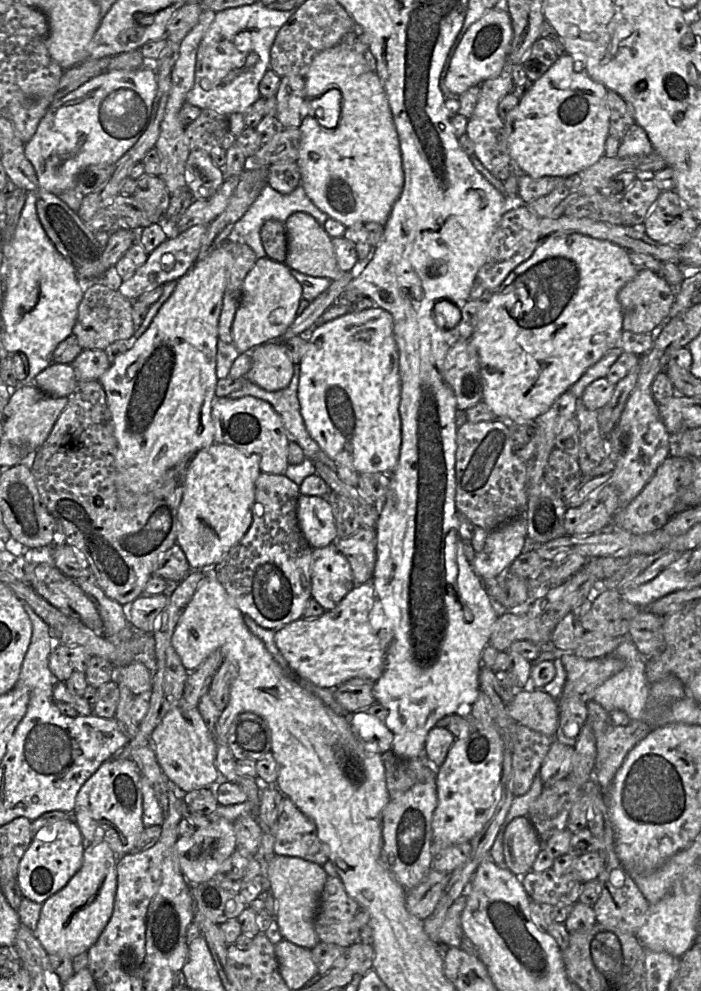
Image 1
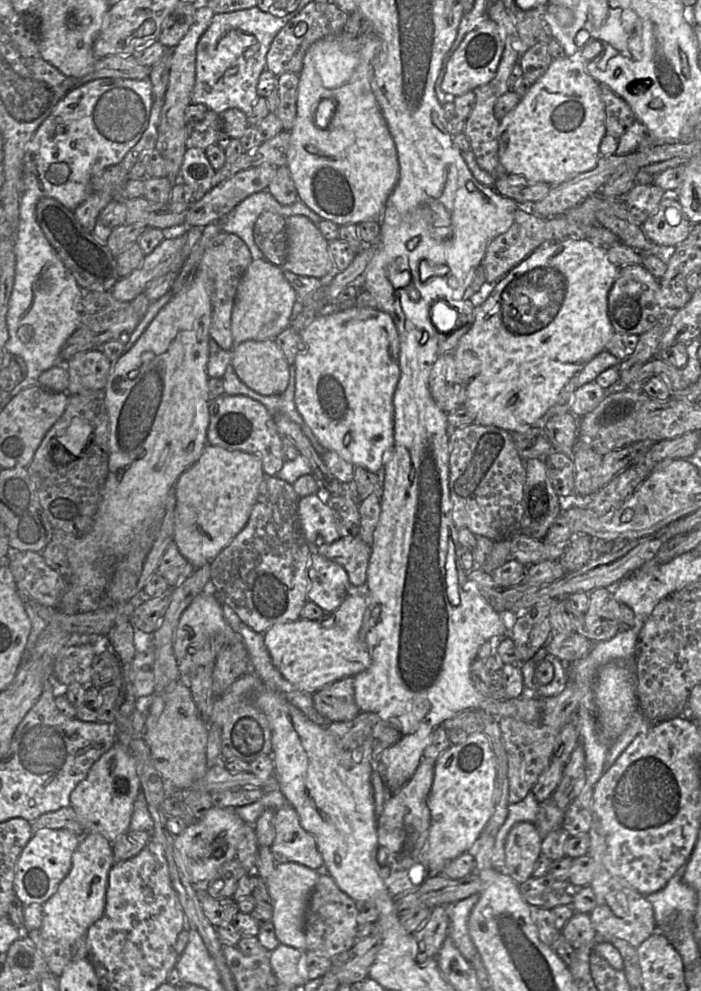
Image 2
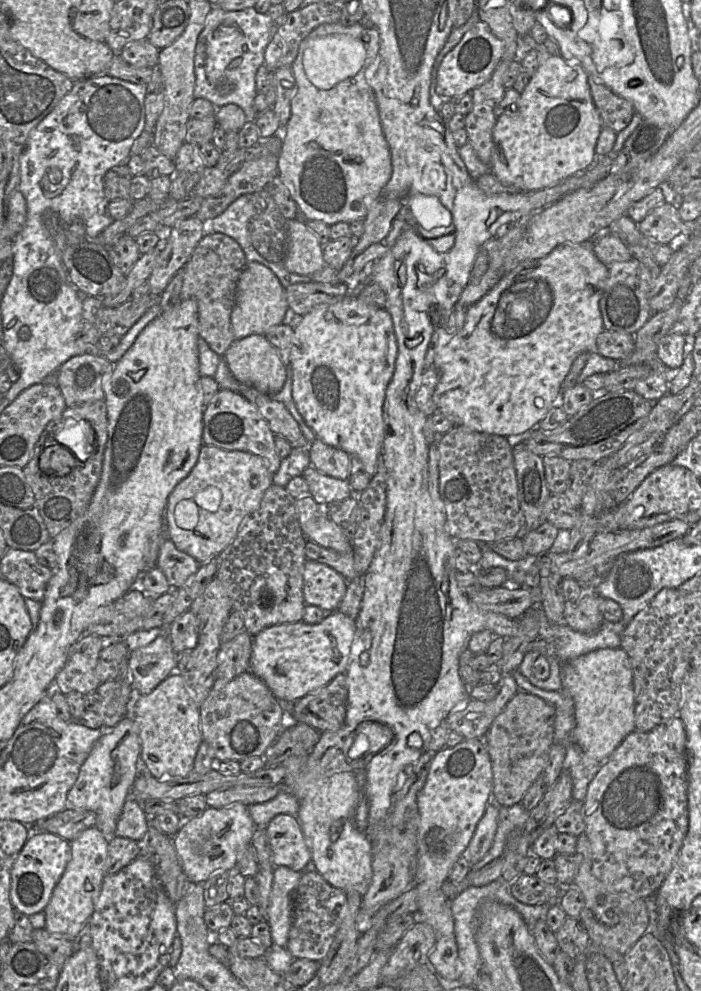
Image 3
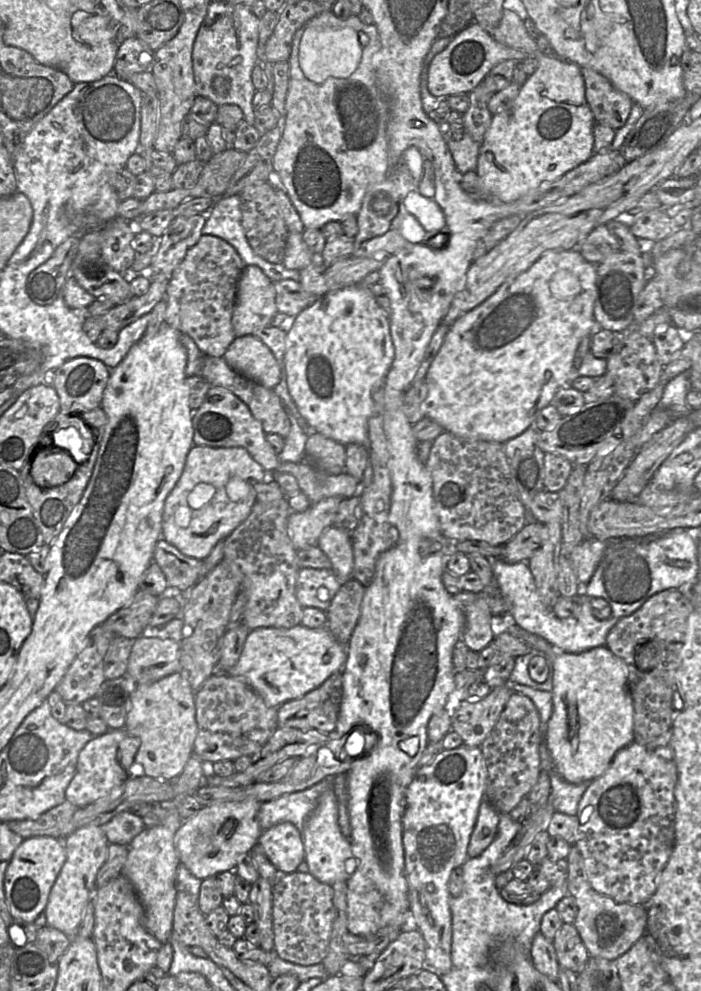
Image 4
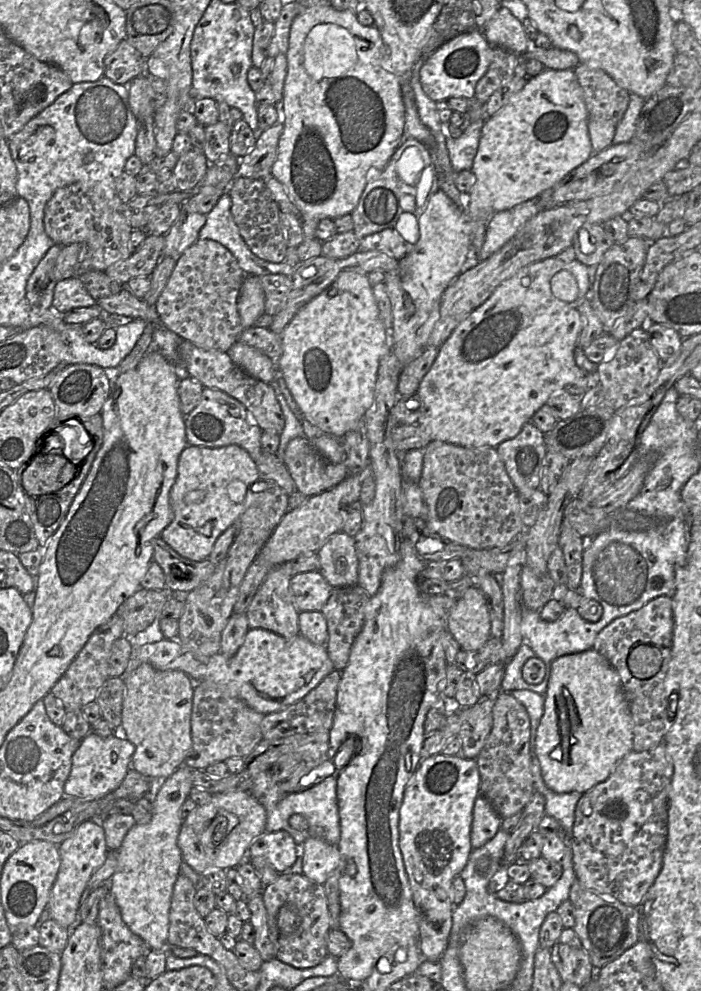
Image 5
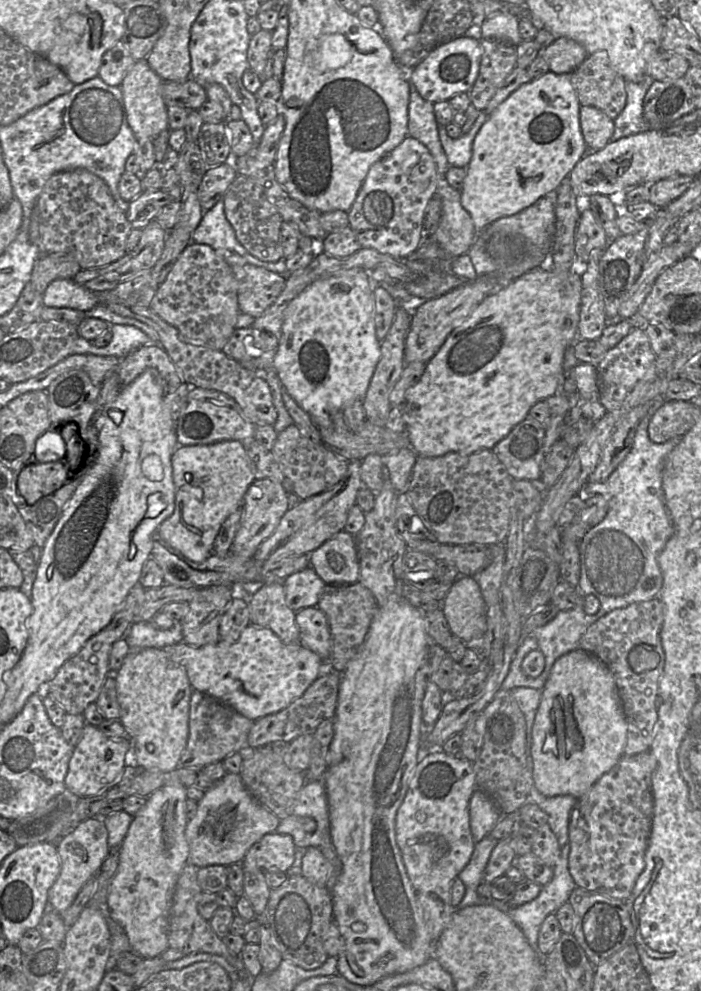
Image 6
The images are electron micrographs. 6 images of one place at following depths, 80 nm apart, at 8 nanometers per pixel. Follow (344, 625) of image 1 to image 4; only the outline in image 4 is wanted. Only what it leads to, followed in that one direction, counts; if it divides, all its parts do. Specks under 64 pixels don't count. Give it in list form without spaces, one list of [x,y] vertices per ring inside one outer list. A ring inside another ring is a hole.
[[[301,624],[290,629],[258,628],[248,633],[238,662],[227,674],[244,678],[268,707],[278,708],[318,688],[332,674],[341,672],[347,659],[347,645],[339,643],[327,627],[310,629]]]

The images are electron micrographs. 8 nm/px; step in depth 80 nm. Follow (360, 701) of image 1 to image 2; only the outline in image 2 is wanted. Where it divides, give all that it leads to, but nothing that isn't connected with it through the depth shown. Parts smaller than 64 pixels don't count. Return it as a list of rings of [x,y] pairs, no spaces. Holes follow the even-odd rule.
[[[354,678],[338,680],[312,694],[316,711],[330,722],[349,722],[359,713],[354,699]]]

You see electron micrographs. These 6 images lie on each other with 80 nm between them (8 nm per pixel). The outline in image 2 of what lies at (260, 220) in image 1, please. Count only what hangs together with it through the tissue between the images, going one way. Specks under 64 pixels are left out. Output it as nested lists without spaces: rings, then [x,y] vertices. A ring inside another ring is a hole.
[[[267,190],[248,196],[225,215],[219,223],[222,231],[235,234],[244,241],[254,260],[265,260],[253,237],[254,224],[259,215],[265,211],[280,214],[285,218],[303,215],[316,225],[323,220],[300,199],[291,205],[282,205]]]

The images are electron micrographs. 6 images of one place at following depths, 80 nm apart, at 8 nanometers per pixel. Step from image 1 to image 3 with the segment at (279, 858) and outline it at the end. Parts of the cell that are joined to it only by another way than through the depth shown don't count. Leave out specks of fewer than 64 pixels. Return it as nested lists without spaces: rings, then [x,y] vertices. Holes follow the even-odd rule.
[[[284,866],[274,868],[273,887],[267,908],[267,922],[270,925],[273,946],[287,946],[293,899],[301,873]]]

